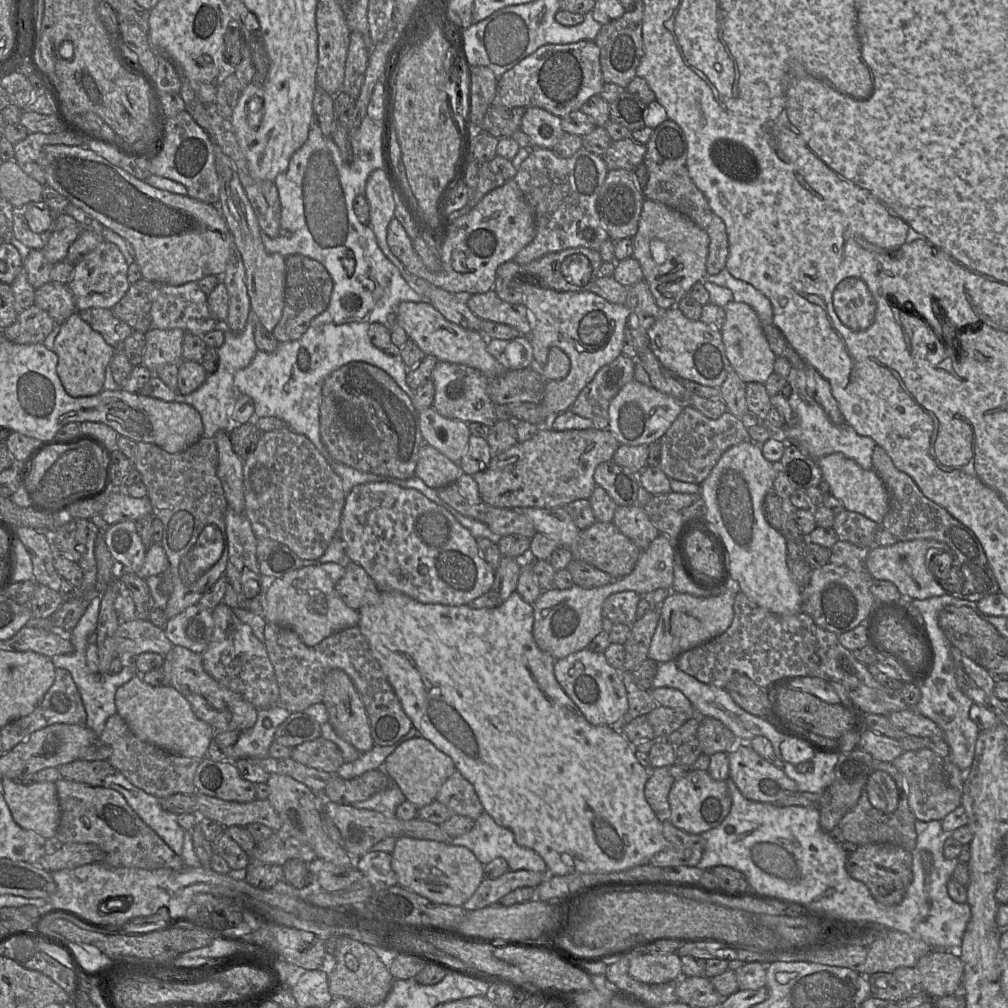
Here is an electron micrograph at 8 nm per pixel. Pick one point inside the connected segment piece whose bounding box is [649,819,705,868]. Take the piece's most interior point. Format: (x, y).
(682, 849)

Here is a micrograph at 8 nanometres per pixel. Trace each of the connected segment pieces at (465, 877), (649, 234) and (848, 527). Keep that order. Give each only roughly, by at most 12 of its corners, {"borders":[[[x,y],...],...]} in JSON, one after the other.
{"borders":[[[399,837],[397,884],[463,907],[483,880],[468,848]],[[645,199],[633,240],[657,306],[704,284],[708,236]],[[844,509],[835,515],[838,539],[871,548],[880,525]]]}

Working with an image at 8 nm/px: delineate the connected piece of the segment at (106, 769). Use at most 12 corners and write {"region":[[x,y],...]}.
{"region":[[81,759],[58,769],[61,778],[102,786],[117,771],[108,760]]}

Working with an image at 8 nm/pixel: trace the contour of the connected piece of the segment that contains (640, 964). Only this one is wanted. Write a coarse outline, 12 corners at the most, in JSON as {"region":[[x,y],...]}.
{"region":[[676,954],[629,955],[629,975],[646,984],[679,980]]}

